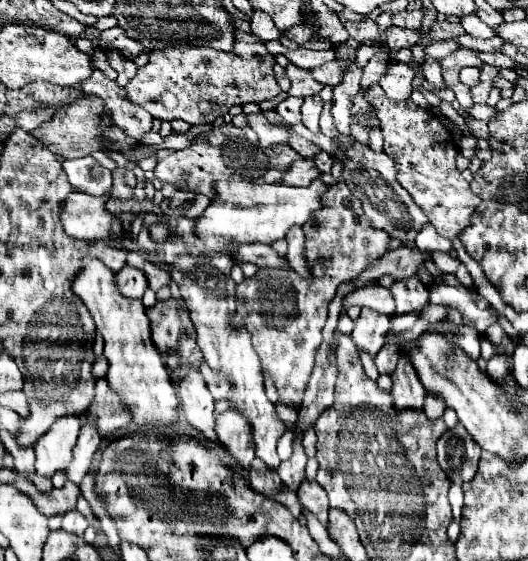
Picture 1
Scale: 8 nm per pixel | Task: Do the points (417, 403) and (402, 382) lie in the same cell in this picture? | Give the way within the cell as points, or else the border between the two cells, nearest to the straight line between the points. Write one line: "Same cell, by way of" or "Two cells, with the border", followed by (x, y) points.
Same cell, by way of (414, 403)

